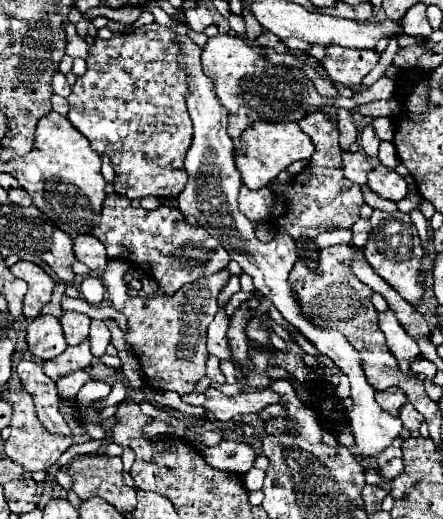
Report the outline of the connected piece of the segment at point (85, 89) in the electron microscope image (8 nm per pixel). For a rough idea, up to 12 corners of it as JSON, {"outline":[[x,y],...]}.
{"outline":[[174,32],[94,38],[68,120],[130,200],[186,186]]}

